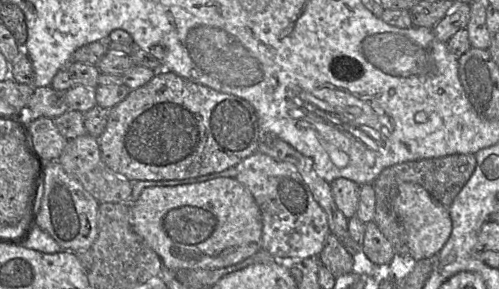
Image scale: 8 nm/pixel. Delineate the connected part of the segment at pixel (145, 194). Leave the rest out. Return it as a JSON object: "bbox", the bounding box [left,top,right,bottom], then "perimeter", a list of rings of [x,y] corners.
{"bbox":[129,178,261,272],"perimeter":[[[236,178],[145,188],[137,201],[129,204],[129,223],[160,257],[163,267],[173,272],[225,268],[261,249],[260,208],[251,192]]]}

